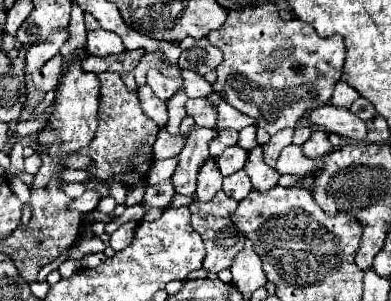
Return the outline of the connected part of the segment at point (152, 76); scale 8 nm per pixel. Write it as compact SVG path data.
M149 69L149 73L147 73L147 85L161 99L169 99L181 87L181 83L183 83L181 79L169 79L169 77L161 75L157 69Z

